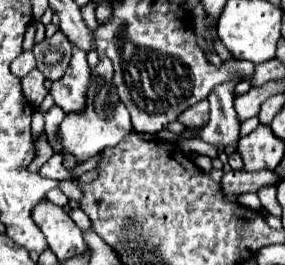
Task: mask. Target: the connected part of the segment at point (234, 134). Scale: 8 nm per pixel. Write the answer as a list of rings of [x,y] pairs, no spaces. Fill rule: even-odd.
[[[227,81],[213,89],[213,93],[209,95],[211,119],[205,127],[201,127],[197,131],[197,138],[203,139],[215,147],[225,147],[229,143],[239,141],[239,125],[241,123],[233,109],[235,85],[237,85],[237,81]]]

